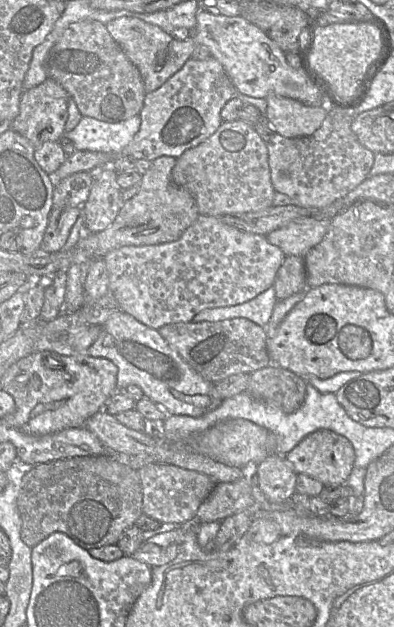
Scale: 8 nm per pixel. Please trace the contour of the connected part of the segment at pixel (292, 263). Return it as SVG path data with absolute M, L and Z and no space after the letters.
M286 256L277 271L274 288L277 300L306 290L306 267L302 256Z

